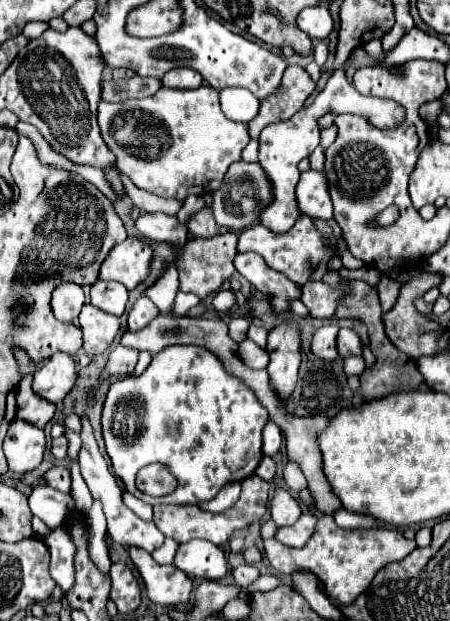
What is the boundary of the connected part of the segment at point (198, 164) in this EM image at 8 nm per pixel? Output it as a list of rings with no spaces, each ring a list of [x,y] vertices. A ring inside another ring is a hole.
[[[202,84],[198,90],[158,90],[154,96],[144,100],[126,100],[118,104],[100,102],[98,106],[98,122],[102,130],[102,138],[108,148],[116,154],[118,168],[142,190],[152,192],[162,198],[184,200],[190,194],[206,194],[216,192],[222,186],[224,174],[232,162],[240,160],[240,152],[250,142],[248,126],[232,122],[224,116],[220,108],[220,94]],[[146,110],[152,118],[160,120],[164,128],[150,136],[148,140],[136,140],[120,144],[112,138],[114,118],[122,112]]]

